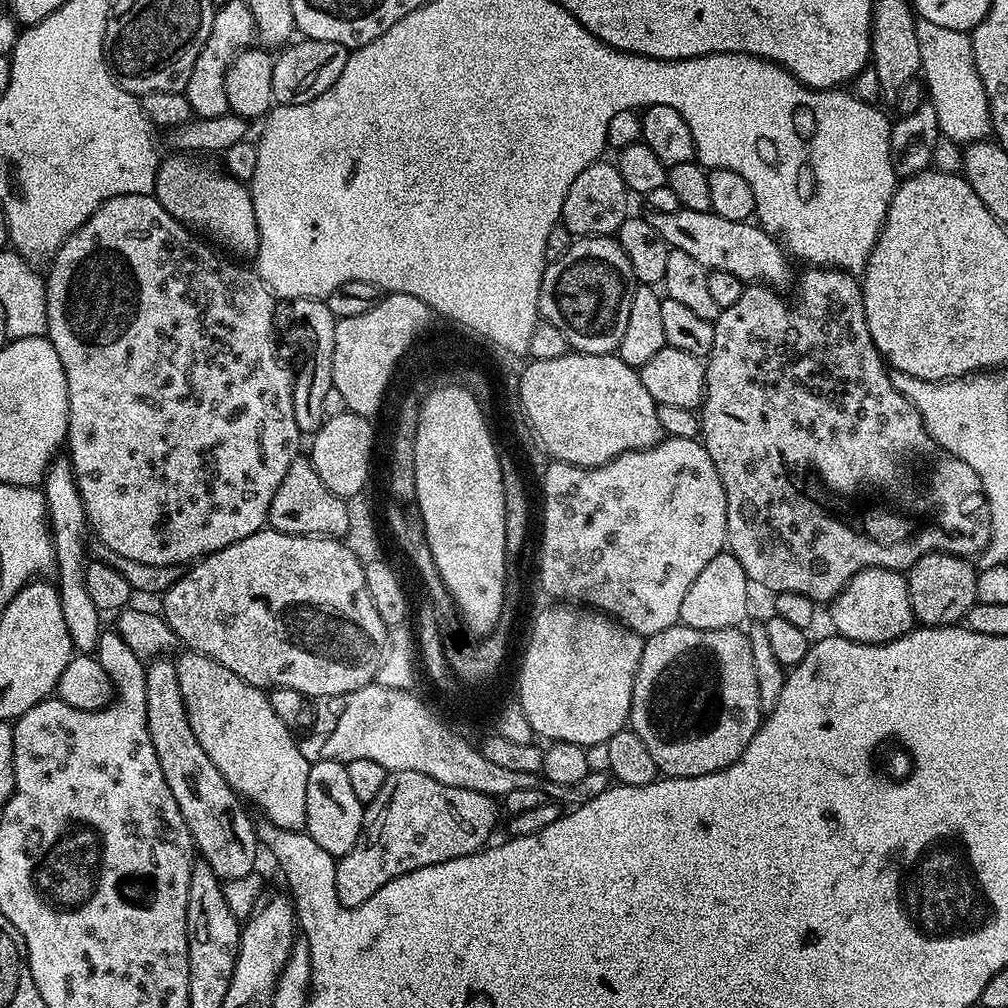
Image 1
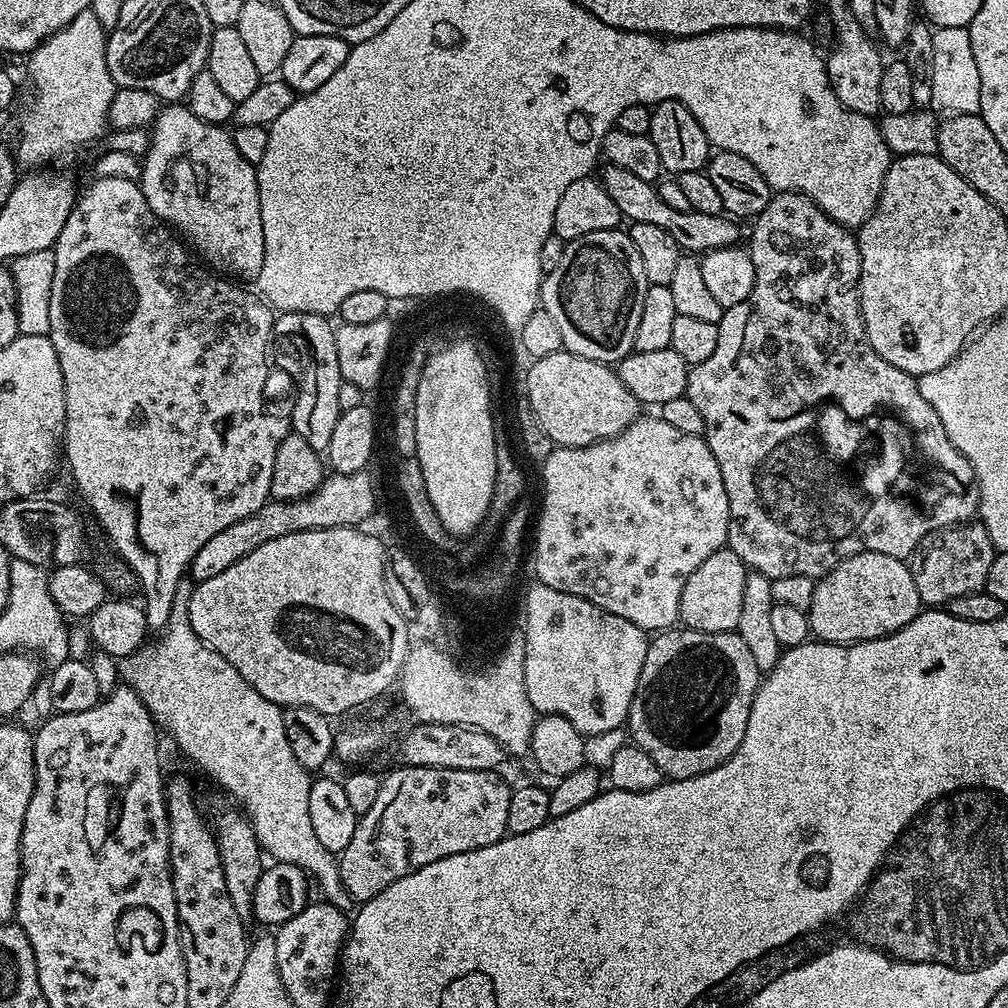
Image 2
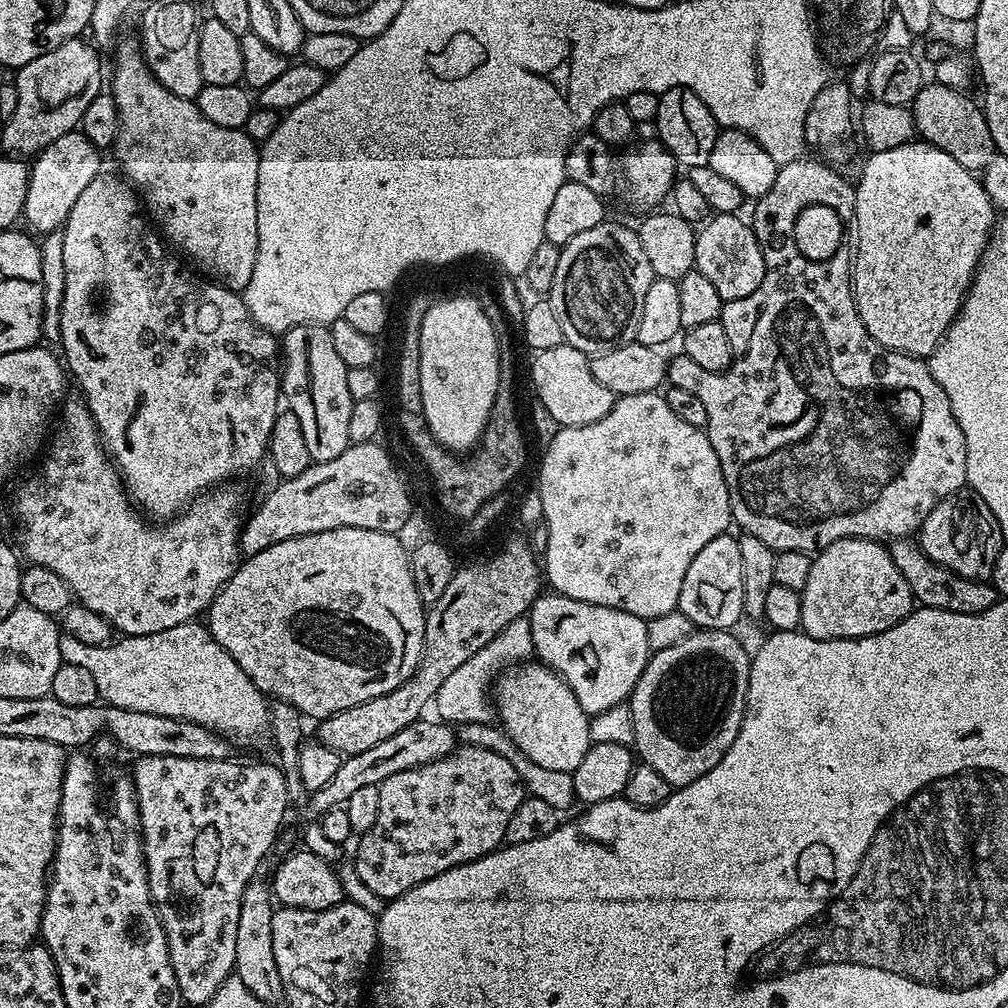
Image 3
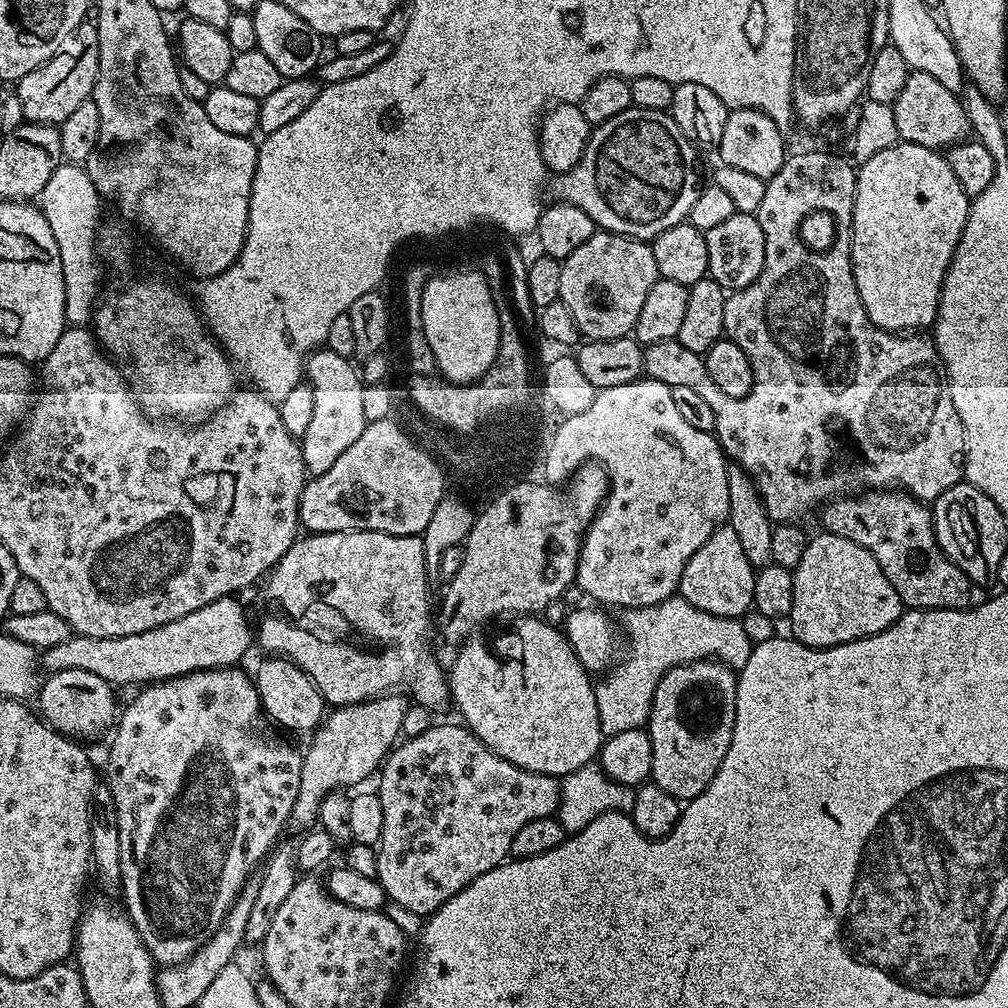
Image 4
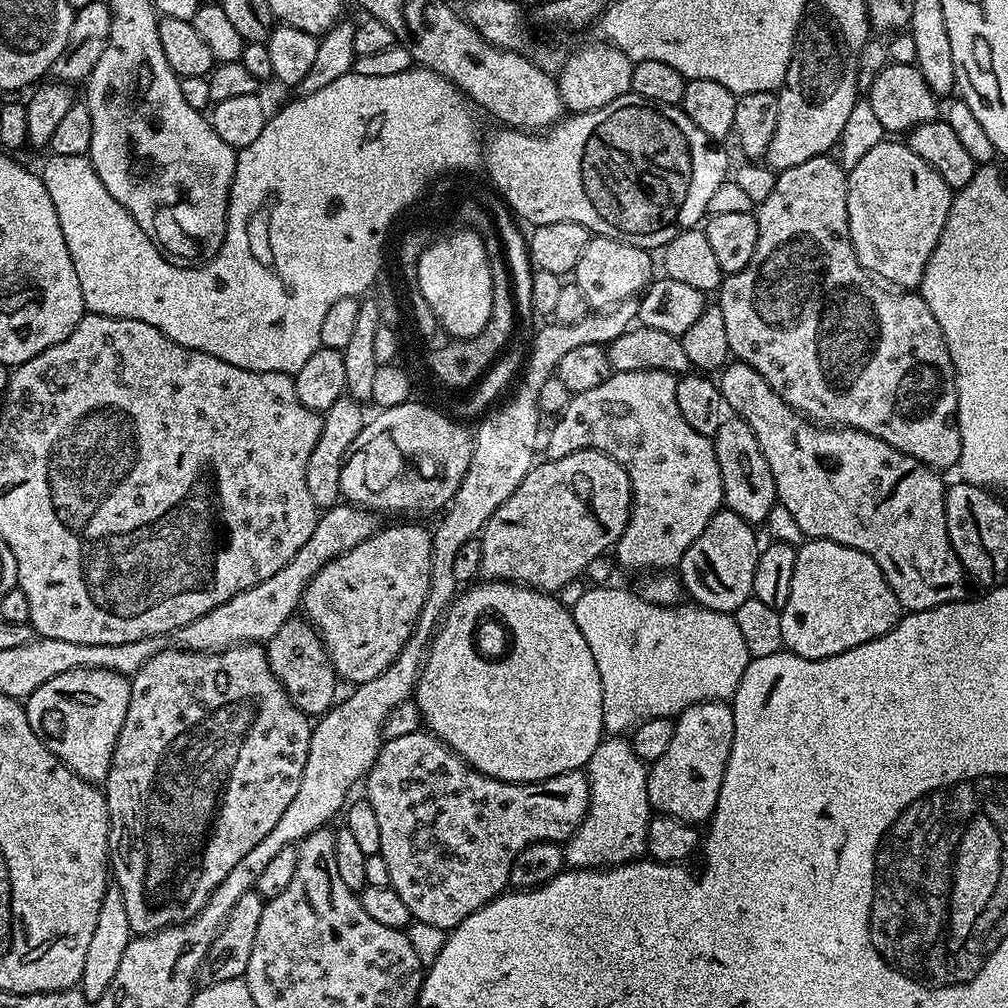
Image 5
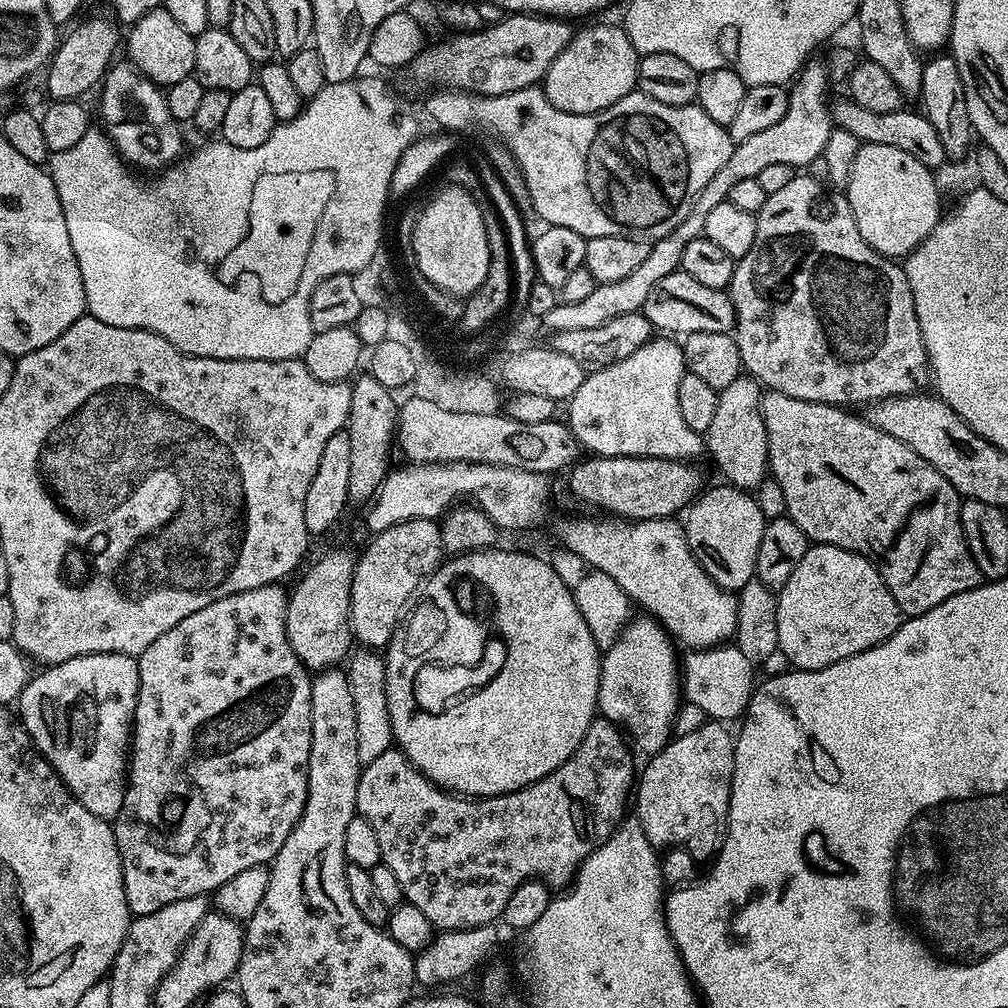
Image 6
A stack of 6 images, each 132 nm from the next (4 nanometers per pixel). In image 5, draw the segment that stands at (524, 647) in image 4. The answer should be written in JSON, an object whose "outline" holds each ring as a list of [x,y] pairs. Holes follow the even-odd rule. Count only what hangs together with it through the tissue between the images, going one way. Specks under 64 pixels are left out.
{"outline":[[[485,579],[465,588],[468,589],[465,592],[463,589],[444,613],[444,618],[440,621],[435,636],[432,637],[428,657],[416,683],[414,701],[420,709],[427,731],[456,751],[464,759],[467,767],[495,780],[505,780],[511,784],[533,784],[539,780],[554,778],[563,772],[583,769],[605,735],[602,710],[604,691],[598,678],[598,666],[594,666],[594,654],[590,654],[590,646],[586,646],[586,638],[582,638],[582,630],[578,630],[578,622],[574,622],[571,611],[564,608],[555,595],[542,592],[538,588],[529,588],[526,584]]]}

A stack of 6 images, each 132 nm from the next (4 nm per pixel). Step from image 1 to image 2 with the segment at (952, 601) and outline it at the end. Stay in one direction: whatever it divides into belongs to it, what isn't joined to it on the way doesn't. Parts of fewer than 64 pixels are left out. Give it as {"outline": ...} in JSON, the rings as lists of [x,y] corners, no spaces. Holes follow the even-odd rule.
{"outline":[[[979,522],[949,524],[947,528],[935,528],[934,531],[926,533],[910,557],[914,586],[918,586],[921,605],[946,606],[954,598],[981,591],[986,582],[986,573],[990,570],[990,562],[996,554],[984,525]]]}

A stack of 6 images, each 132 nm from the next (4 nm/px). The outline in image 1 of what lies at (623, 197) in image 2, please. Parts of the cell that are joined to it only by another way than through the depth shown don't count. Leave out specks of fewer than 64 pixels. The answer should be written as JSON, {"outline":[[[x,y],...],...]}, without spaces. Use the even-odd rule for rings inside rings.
{"outline":[[[682,207],[674,210],[674,214],[649,211],[646,218],[654,230],[662,234],[669,249],[677,248],[691,254],[711,271],[728,271],[743,282],[763,282],[777,290],[783,289],[783,284],[792,276],[785,249],[778,243],[777,237],[764,231],[759,223],[731,220],[714,211],[699,212]]]}

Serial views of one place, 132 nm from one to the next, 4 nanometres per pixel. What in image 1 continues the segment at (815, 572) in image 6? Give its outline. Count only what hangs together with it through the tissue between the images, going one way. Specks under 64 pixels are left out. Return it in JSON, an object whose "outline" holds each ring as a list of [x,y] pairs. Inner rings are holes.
{"outline":[[[867,568],[831,601],[832,624],[837,633],[859,644],[885,644],[905,636],[914,627],[908,581],[894,568]]]}

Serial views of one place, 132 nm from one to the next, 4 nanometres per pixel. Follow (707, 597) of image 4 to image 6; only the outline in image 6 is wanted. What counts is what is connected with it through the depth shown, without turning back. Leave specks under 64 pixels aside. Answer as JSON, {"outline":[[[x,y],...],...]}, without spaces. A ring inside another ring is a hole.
{"outline":[[[723,486],[701,491],[687,509],[688,521],[683,521],[684,537],[688,539],[694,558],[718,582],[718,586],[737,590],[756,575],[758,545],[762,543],[762,530],[766,523],[762,510],[758,510],[755,495],[745,489]]]}

